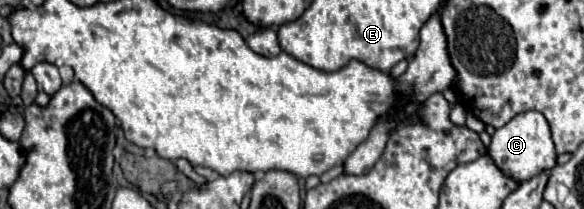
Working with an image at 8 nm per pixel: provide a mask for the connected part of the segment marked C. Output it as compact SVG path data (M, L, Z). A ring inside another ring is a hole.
M526 112L526 114L514 116L506 126L502 126L494 132L492 142L488 146L488 156L502 170L502 174L514 182L530 180L532 176L554 168L556 150L554 150L552 138L550 138L550 126L546 122L546 118L542 118L542 114L538 114L538 112Z

